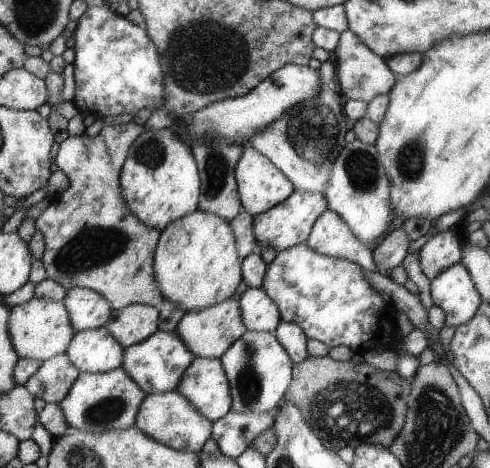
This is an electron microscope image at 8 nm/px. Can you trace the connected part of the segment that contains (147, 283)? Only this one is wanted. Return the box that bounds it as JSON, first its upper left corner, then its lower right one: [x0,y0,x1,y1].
[35,121,164,311]

